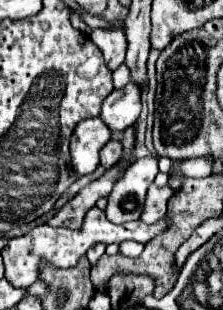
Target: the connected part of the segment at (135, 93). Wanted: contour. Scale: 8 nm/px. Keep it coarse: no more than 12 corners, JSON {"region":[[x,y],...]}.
{"region":[[141,88],[113,90],[101,110],[111,130],[133,126],[141,112]]}

